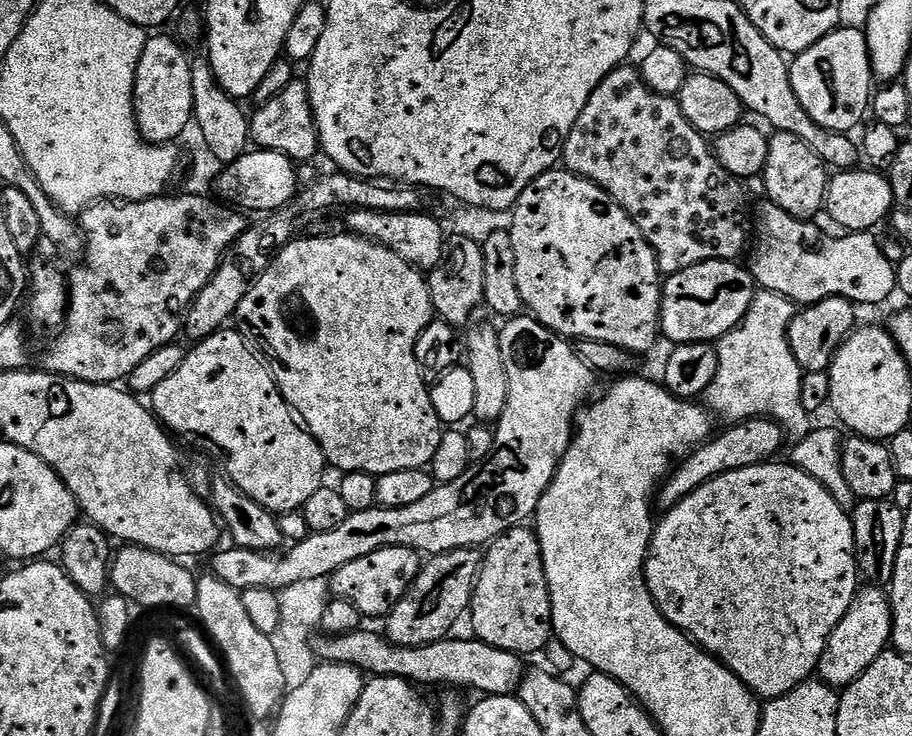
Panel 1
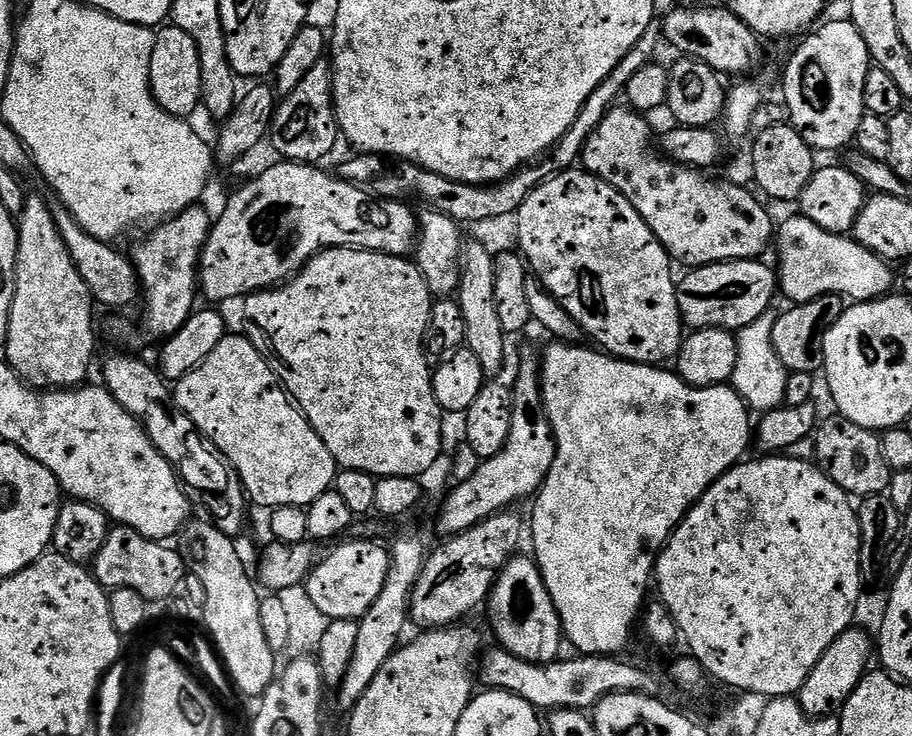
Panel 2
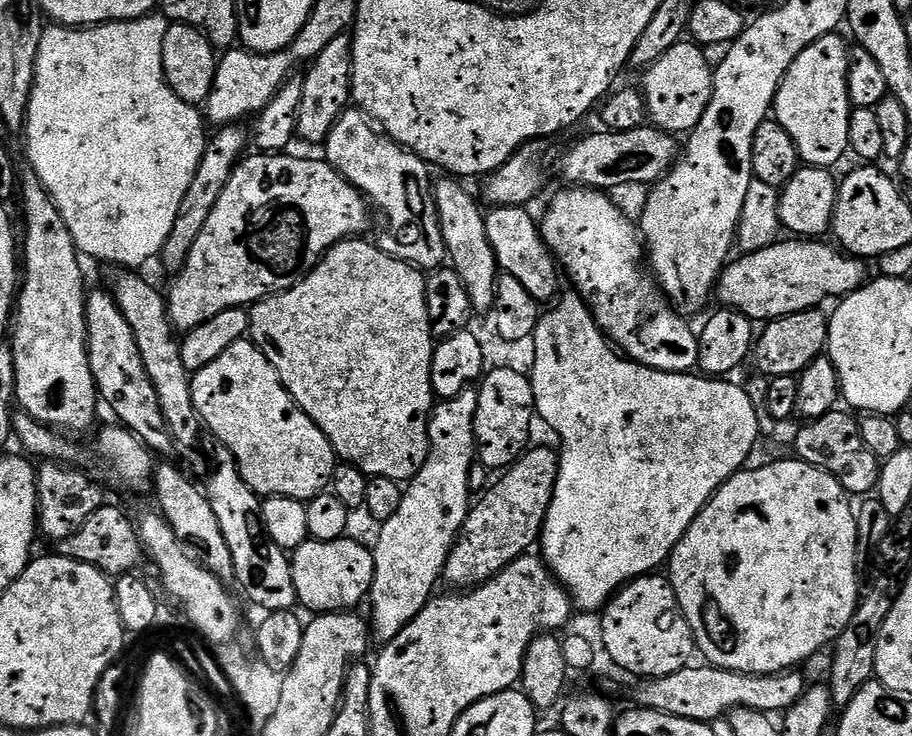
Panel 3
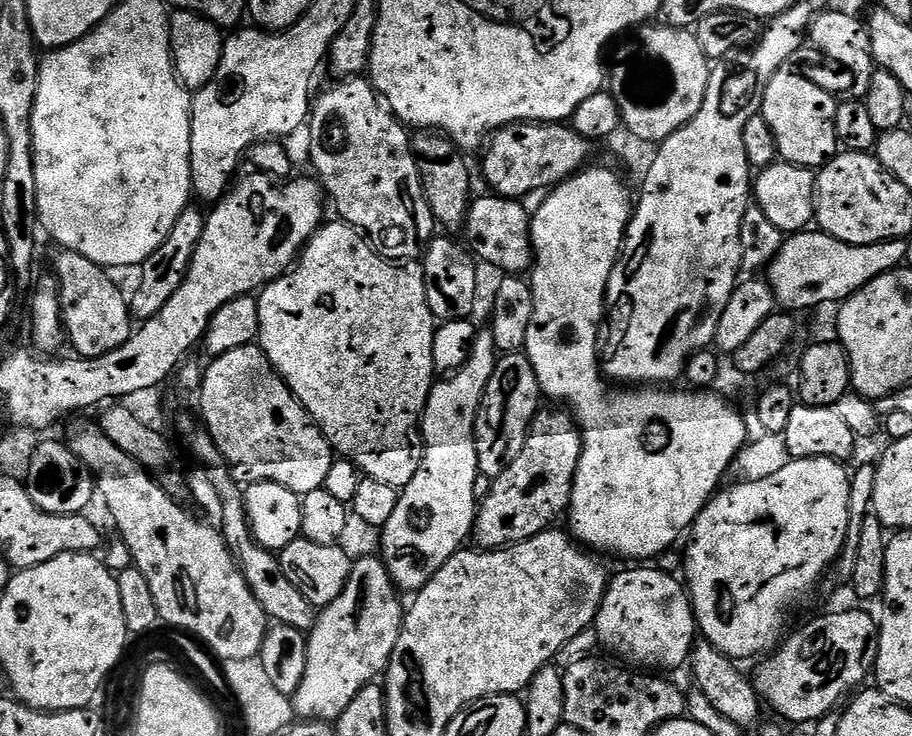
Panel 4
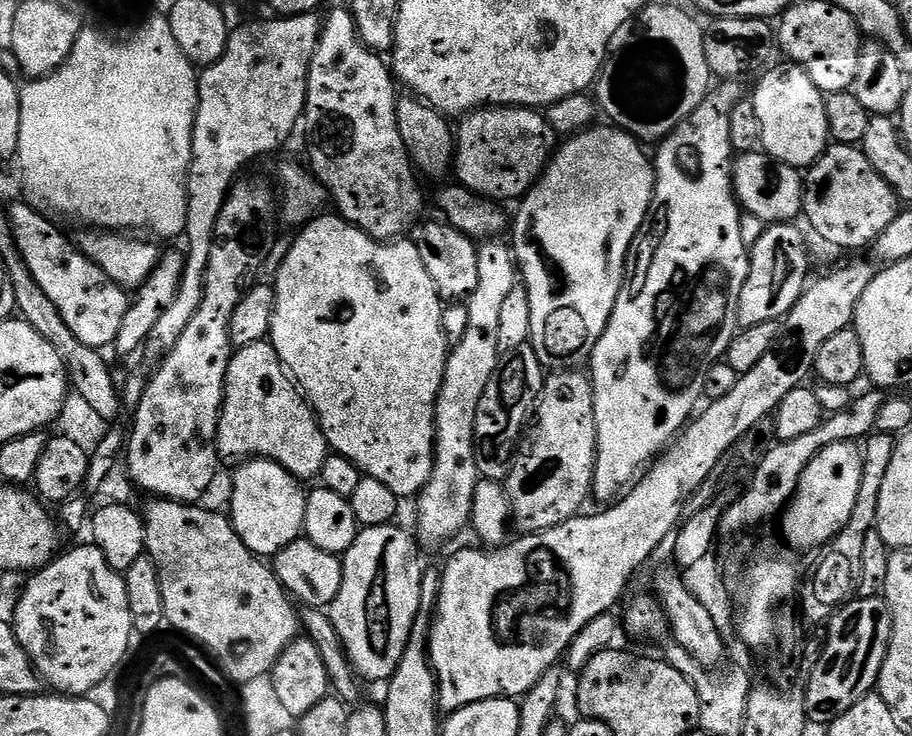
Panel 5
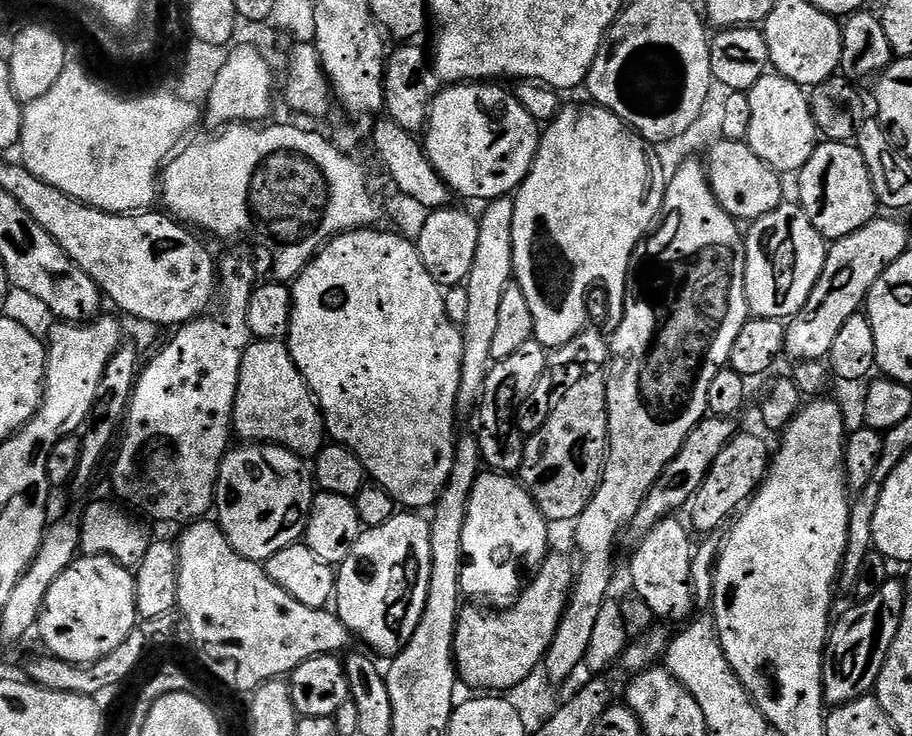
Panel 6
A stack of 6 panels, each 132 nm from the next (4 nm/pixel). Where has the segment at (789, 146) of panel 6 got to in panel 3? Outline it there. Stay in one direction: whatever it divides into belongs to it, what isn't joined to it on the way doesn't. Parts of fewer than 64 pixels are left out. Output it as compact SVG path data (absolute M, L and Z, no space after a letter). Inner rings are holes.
M840 34L818 38L786 70L780 88L776 92L774 105L774 119L783 126L786 134L794 138L794 146L798 146L798 154L805 165L814 168L831 169L843 158L844 152L849 151L848 135L850 134L850 114L852 113L852 100L848 97L848 65L850 63L850 44L840 37Z

